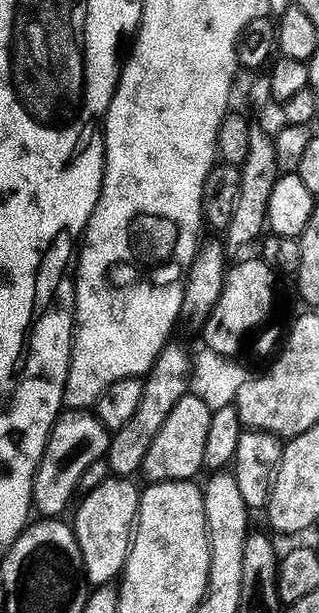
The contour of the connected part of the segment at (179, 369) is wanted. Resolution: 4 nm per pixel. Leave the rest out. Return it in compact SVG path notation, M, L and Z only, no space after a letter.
M169 344L158 356L158 360L152 365L152 369L146 375L144 382L144 395L142 404L138 404L138 413L134 420L126 424L126 428L115 431L112 434L112 443L106 455L106 463L113 470L115 477L120 480L128 480L139 475L144 468L146 452L150 452L150 444L154 444L154 436L162 432L162 424L166 424L166 416L174 412L174 404L182 400L189 393L189 379L192 377L193 359L180 346Z

